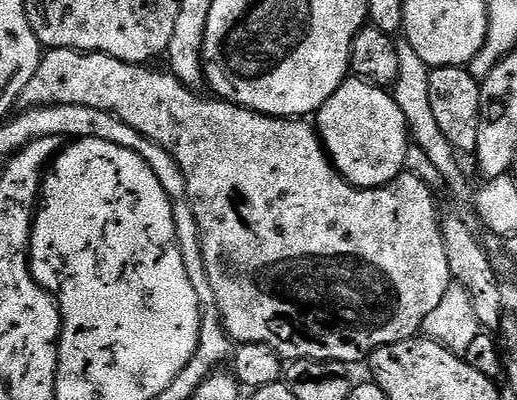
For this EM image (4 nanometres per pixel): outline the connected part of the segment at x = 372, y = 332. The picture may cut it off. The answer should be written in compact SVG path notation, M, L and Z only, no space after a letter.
M50 48L41 57L39 70L35 72L35 78L31 78L31 82L23 88L23 94L19 94L17 99L17 108L22 113L32 112L39 108L56 108L64 106L67 108L94 108L100 112L105 112L122 125L125 124L129 128L134 128L141 136L146 136L149 140L154 140L157 144L162 144L171 155L177 159L177 164L181 167L181 172L185 176L189 176L189 192L193 195L193 212L197 215L197 228L201 231L201 256L205 259L205 272L209 275L209 284L213 287L213 296L217 299L217 308L221 311L221 320L225 323L225 328L230 332L228 335L232 337L238 345L243 344L266 344L271 346L281 356L282 361L292 362L294 360L334 360L340 364L348 364L356 366L357 363L368 361L373 355L376 348L382 348L385 344L394 344L395 342L403 342L404 340L414 339L424 329L427 314L431 314L431 310L435 310L435 306L439 306L439 302L443 302L443 294L447 294L447 290L451 287L453 274L451 266L448 265L447 246L444 244L444 234L441 232L442 217L437 216L437 204L433 201L433 192L420 180L417 176L409 176L410 174L402 174L388 186L379 188L358 188L355 184L350 184L340 172L333 166L330 153L326 152L325 145L321 142L318 129L314 127L308 119L305 118L282 118L279 116L264 116L262 112L252 112L250 108L241 108L237 104L231 104L228 100L220 98L212 98L213 100L204 100L194 89L188 88L183 81L178 80L176 76L168 71L152 72L152 67L142 66L140 64L128 64L114 56L108 56L102 52L76 52L74 48Z

